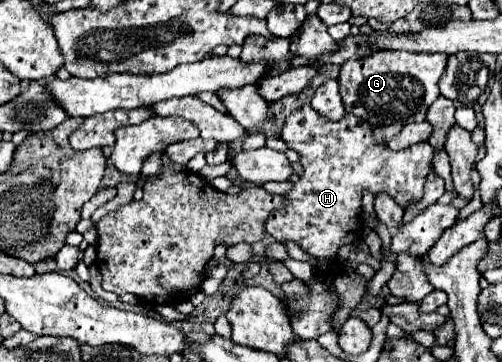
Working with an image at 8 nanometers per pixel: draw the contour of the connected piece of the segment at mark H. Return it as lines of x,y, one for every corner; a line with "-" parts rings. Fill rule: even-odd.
305,103
301,109
293,111
287,117
281,137
291,149
301,155
305,173
295,183
293,191
285,195
289,205
285,209
277,209
269,217
265,229
279,243
293,241
303,251
319,257
321,261
315,281
309,283
309,287
313,289
311,305
301,315
291,317
291,325
297,337
317,339
321,333
331,331
329,315
335,301
333,295
329,295
329,285
335,271
329,265
335,261
337,249
341,245
361,241
361,227
355,227
359,223
361,191
387,191
401,207
421,199
423,183
433,159
433,149
427,141
421,141
407,149
391,151
387,145
379,145
373,141
373,131
363,119
347,113
341,121
329,121
317,115
309,103

